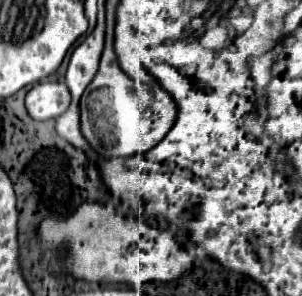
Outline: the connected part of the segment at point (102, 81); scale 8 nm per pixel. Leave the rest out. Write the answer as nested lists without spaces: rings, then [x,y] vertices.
[[[109,24],[105,34],[105,50],[101,56],[99,70],[85,90],[87,96],[87,110],[83,110],[81,116],[81,134],[89,142],[89,146],[103,158],[121,158],[121,156],[135,156],[151,150],[165,132],[173,126],[175,120],[175,104],[171,96],[163,90],[159,90],[155,108],[141,108],[137,102],[137,88],[135,82],[119,68],[115,52],[113,52],[113,24]]]

